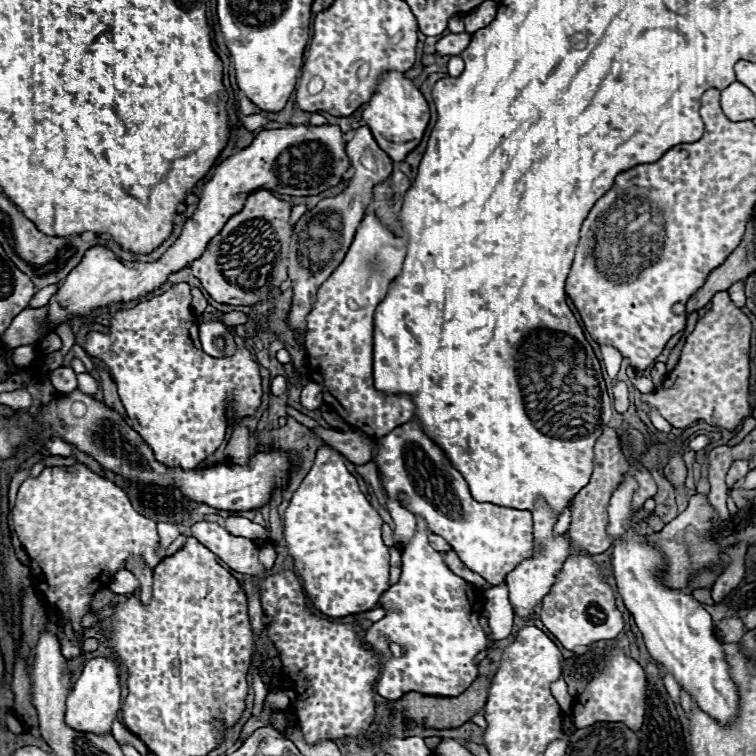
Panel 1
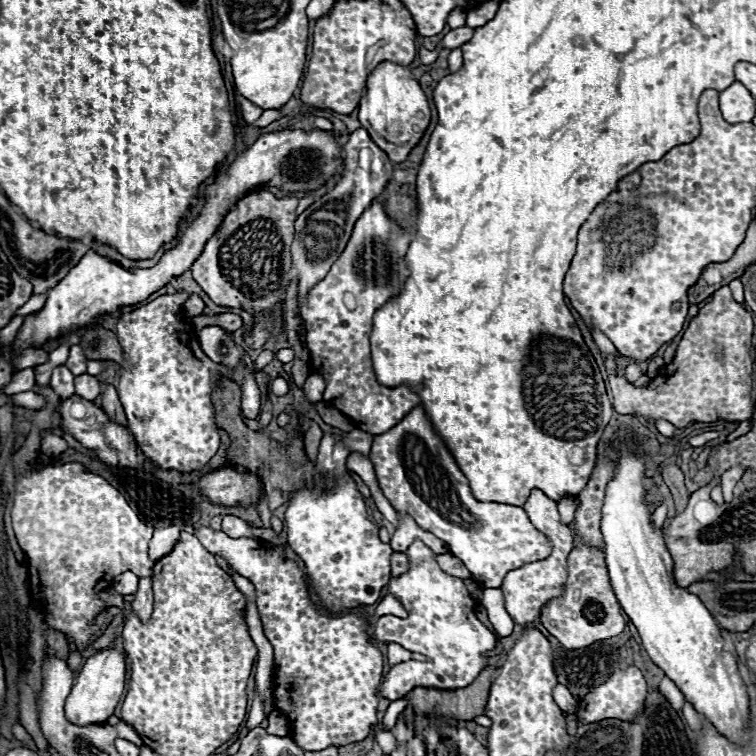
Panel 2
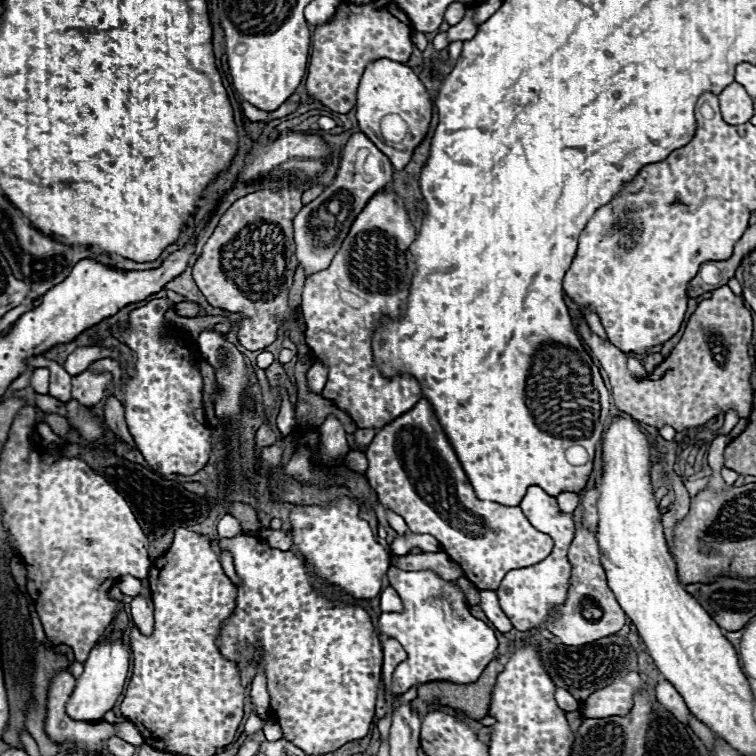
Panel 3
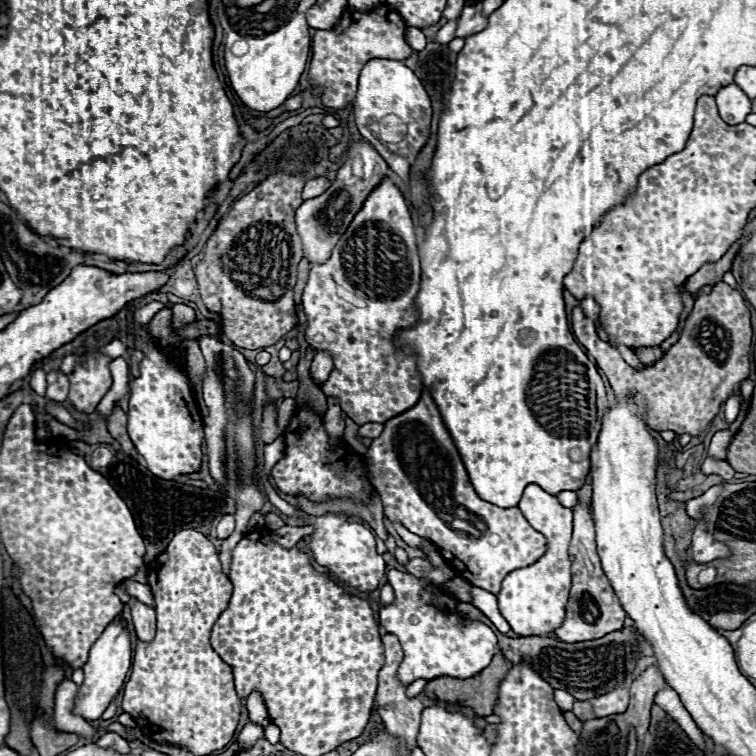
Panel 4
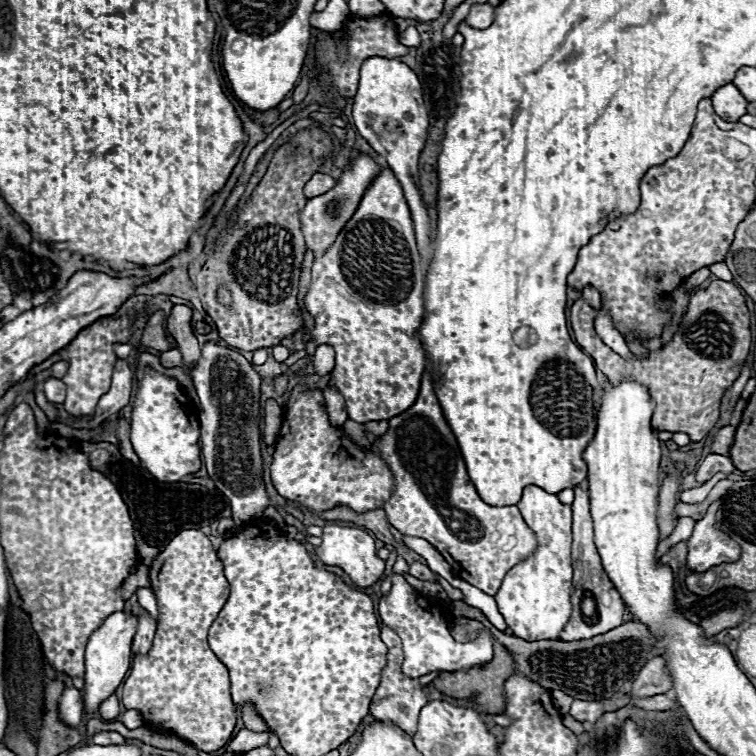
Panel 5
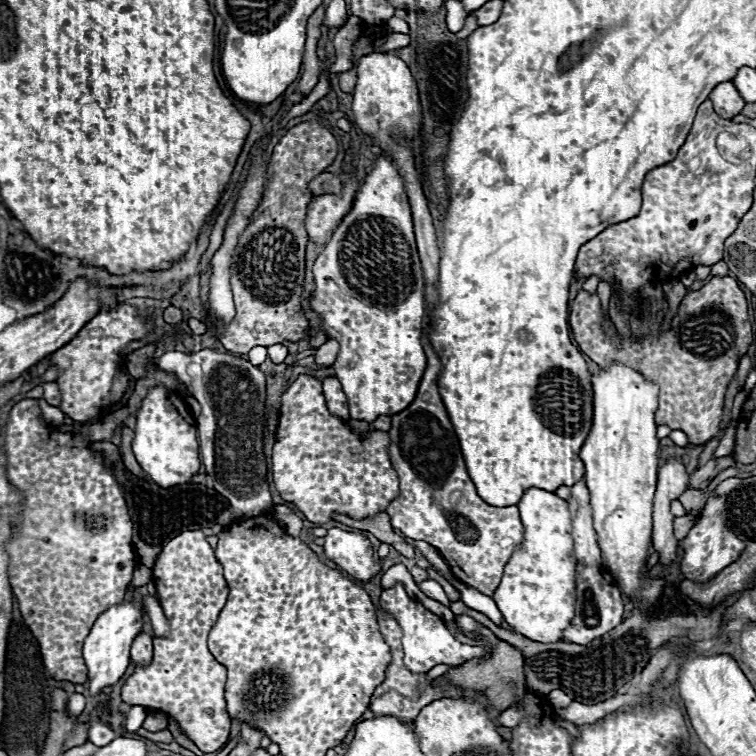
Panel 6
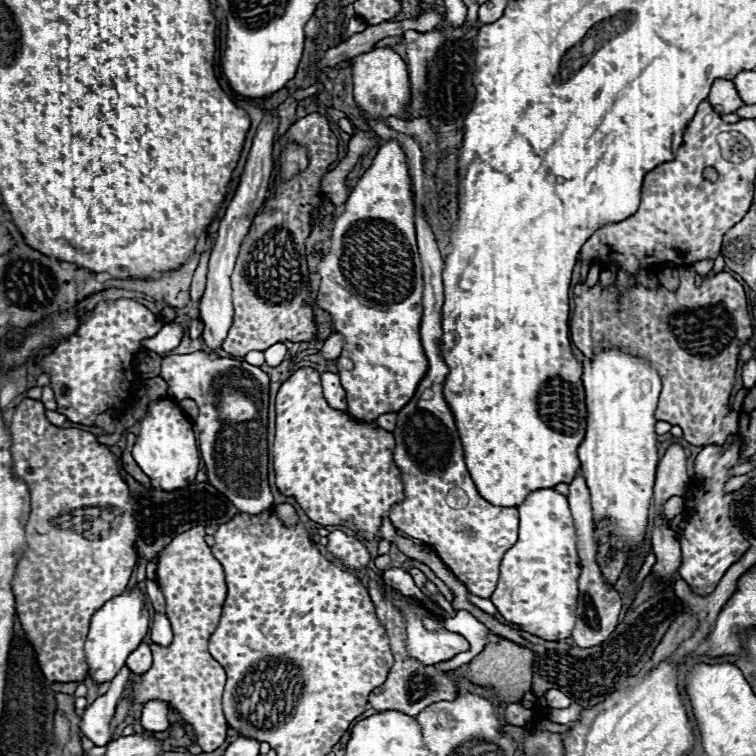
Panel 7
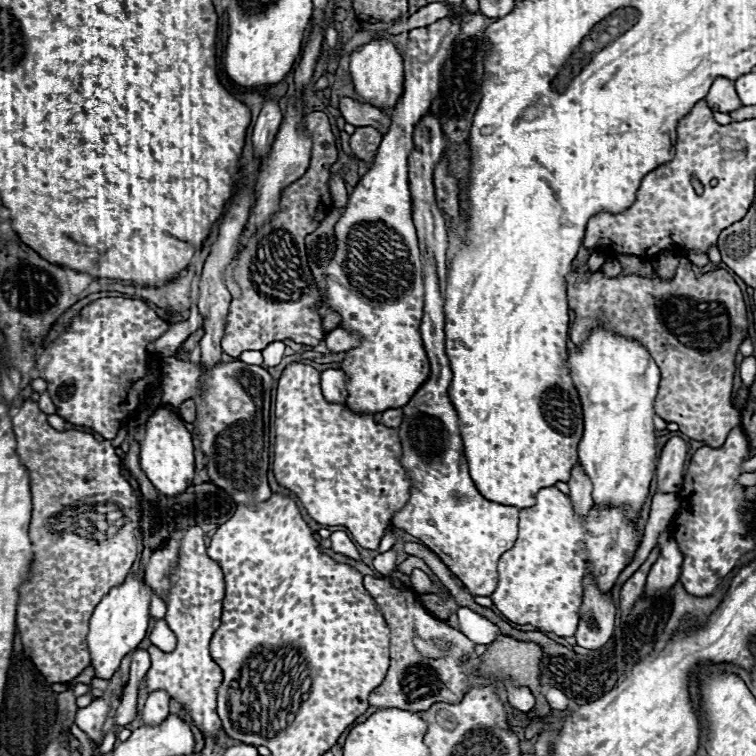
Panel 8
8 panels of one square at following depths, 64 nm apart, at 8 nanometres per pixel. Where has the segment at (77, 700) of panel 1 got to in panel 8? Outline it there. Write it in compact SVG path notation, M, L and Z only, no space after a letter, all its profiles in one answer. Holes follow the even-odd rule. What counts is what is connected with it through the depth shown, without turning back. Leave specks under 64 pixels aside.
M128 574L122 584L114 586L96 606L92 620L90 620L90 634L88 634L88 648L92 656L92 666L98 678L110 680L120 660L134 650L146 636L148 630L148 608L150 608L152 592L144 578L136 574Z

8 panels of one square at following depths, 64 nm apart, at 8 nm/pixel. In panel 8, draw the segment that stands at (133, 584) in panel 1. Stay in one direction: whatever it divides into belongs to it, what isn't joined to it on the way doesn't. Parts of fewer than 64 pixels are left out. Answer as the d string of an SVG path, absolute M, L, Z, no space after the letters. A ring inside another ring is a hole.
M158 620L154 624L154 630L150 632L150 642L162 652L172 652L176 648L176 636L172 634L172 630L166 626L164 620Z

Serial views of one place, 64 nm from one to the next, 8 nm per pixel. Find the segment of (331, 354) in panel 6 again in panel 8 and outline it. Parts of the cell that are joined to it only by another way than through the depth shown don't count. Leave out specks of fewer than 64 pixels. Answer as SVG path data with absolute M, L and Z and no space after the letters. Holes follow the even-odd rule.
M336 328L326 334L326 346L330 348L330 352L348 352L360 346L360 334L348 332L344 328Z

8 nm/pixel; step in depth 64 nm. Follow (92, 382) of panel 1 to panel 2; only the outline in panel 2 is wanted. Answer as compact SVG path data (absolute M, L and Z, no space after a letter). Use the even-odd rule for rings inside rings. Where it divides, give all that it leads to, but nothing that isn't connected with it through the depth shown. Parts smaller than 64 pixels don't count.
M82 374L82 376L74 378L74 388L76 388L76 394L80 398L94 402L100 396L100 392L102 392L102 382L96 376Z

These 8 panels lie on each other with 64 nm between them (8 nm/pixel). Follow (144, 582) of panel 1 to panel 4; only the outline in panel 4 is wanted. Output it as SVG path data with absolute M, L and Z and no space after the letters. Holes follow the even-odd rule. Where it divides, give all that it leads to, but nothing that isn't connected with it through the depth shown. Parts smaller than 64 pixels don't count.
M134 602L132 606L132 624L136 630L136 638L140 642L150 642L156 634L156 614L152 608Z

